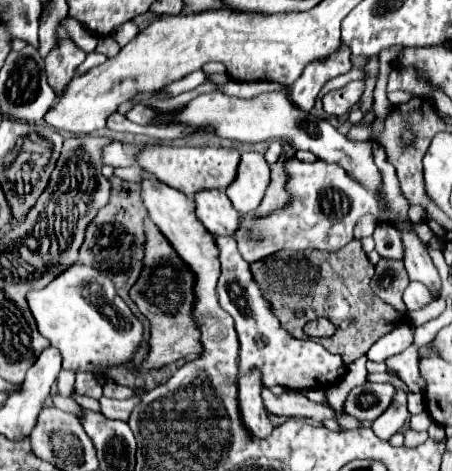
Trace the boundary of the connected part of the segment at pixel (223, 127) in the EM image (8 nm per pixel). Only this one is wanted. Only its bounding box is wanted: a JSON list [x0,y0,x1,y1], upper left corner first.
[178,89,380,189]

